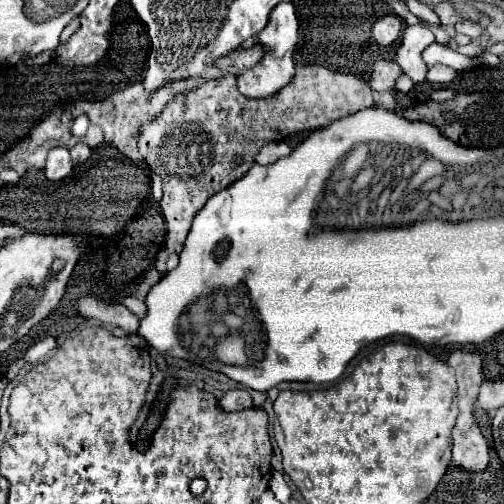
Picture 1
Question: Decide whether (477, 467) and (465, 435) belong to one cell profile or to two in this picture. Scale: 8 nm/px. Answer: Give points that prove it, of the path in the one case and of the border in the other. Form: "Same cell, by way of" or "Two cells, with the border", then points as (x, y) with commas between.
Same cell, by way of (482, 446)

